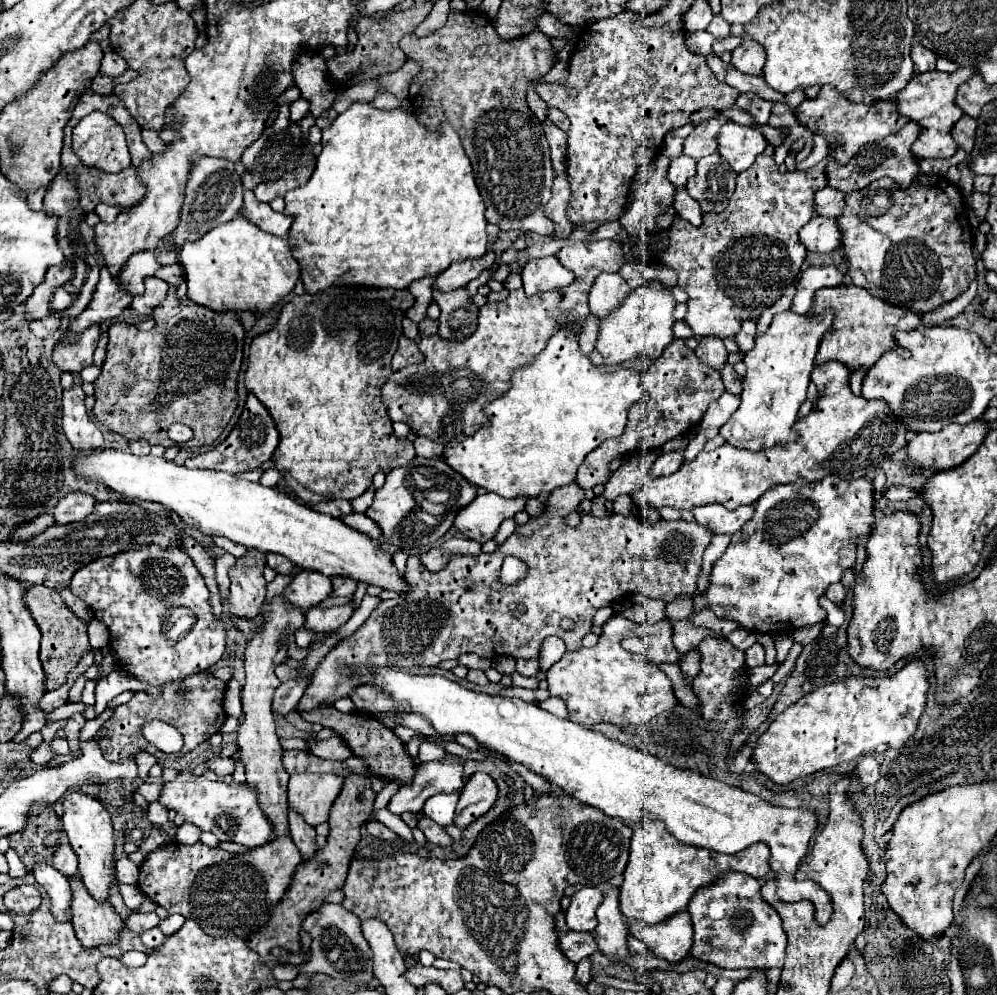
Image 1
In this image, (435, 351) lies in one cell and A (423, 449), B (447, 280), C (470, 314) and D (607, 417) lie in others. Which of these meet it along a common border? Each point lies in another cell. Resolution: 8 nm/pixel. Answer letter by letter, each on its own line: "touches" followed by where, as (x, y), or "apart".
A: touches (431, 439)
B: apart
C: touches (465, 337)
D: touches (511, 383)

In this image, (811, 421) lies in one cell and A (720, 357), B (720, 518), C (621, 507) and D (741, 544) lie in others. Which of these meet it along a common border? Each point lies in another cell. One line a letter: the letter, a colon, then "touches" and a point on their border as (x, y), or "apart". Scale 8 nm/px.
A: apart
B: touches (722, 506)
C: touches (633, 501)
D: touches (808, 481)

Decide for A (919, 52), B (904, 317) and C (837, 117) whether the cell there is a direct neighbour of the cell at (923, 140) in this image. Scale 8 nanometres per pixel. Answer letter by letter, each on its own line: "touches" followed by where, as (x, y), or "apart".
A: touches (925, 71)
B: apart
C: touches (900, 114)

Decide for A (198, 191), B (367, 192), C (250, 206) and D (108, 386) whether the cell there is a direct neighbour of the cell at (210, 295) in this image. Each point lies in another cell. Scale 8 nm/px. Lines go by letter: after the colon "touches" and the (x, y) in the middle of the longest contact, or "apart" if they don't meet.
A: touches (208, 231)
B: touches (293, 256)
C: touches (260, 228)
D: touches (211, 309)

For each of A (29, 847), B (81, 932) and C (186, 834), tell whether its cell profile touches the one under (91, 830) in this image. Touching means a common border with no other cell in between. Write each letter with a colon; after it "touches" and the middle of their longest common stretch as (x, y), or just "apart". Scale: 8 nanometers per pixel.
A: touches (62, 826)
B: touches (88, 891)
C: apart

